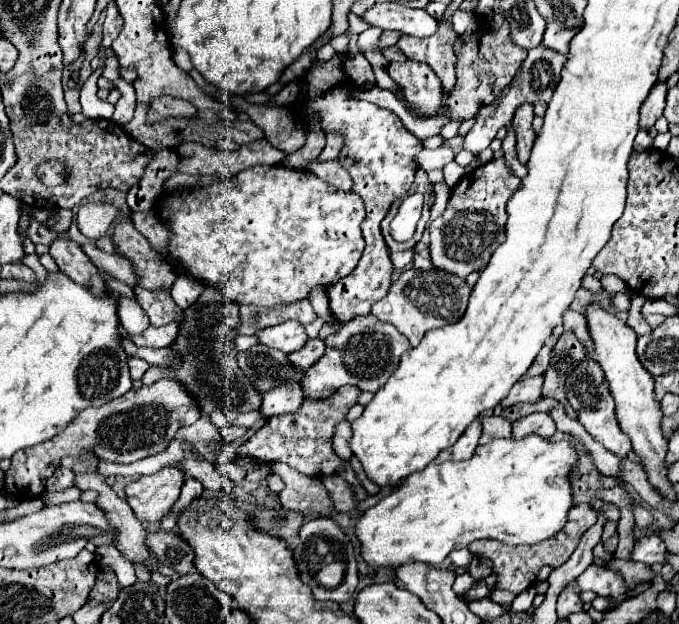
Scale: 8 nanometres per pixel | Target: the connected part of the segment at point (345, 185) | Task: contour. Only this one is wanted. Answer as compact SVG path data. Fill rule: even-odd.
M313 158L307 164L307 170L313 170L313 174L317 174L321 180L329 182L331 186L337 186L341 190L351 190L353 188L353 180L349 176L349 172L339 164L339 160L327 160L327 162L319 162L319 158Z

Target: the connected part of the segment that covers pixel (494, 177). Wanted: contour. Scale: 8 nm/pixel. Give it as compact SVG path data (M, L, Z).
M503 158L491 160L469 172L453 188L445 212L429 224L429 252L433 252L433 266L461 278L467 278L471 272L481 272L505 238L505 204L519 188L519 182L521 180L505 166Z

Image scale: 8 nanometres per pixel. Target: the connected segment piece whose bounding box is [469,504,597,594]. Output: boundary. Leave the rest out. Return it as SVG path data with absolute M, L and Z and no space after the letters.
M579 504L569 510L567 524L549 540L543 540L543 542L531 544L531 546L509 546L509 544L493 542L493 540L477 540L469 546L469 550L475 556L483 556L483 558L493 560L493 572L497 574L497 584L495 584L497 588L511 590L511 592L519 594L535 582L535 576L541 570L541 566L557 568L557 566L565 564L569 554L573 554L573 550L577 548L581 536L593 526L593 522L597 522L597 514L593 514L593 510L589 510L589 504Z

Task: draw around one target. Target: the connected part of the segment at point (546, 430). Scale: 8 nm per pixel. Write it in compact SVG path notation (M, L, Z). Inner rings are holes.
M535 412L535 414L529 414L513 424L513 438L519 440L529 434L537 434L537 436L549 440L555 434L555 422L551 420L551 416Z

